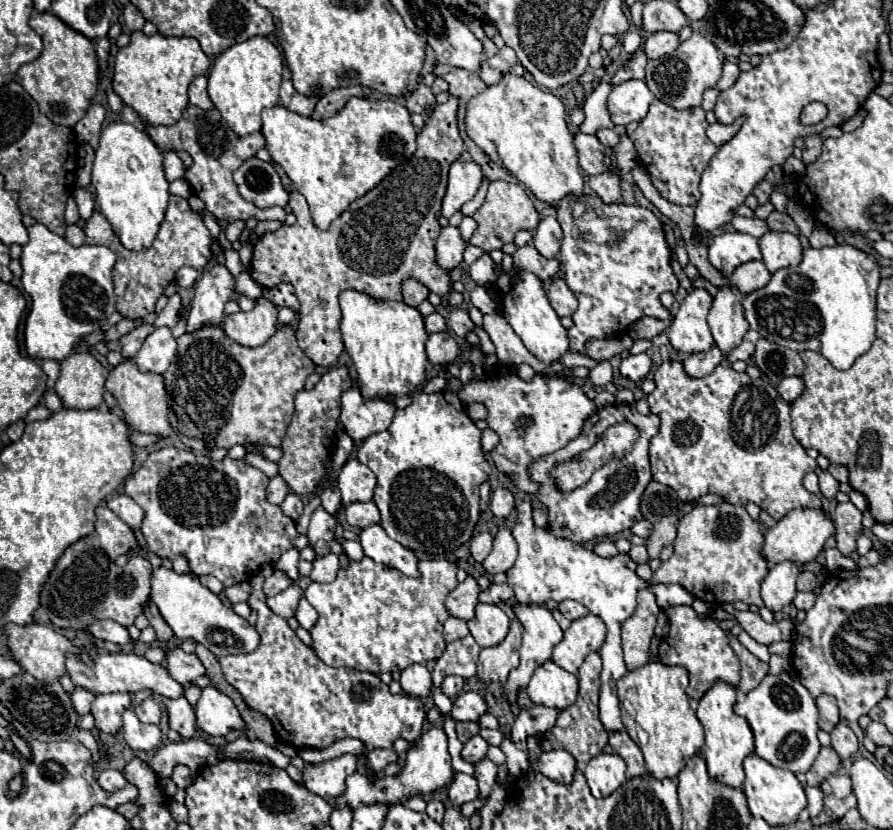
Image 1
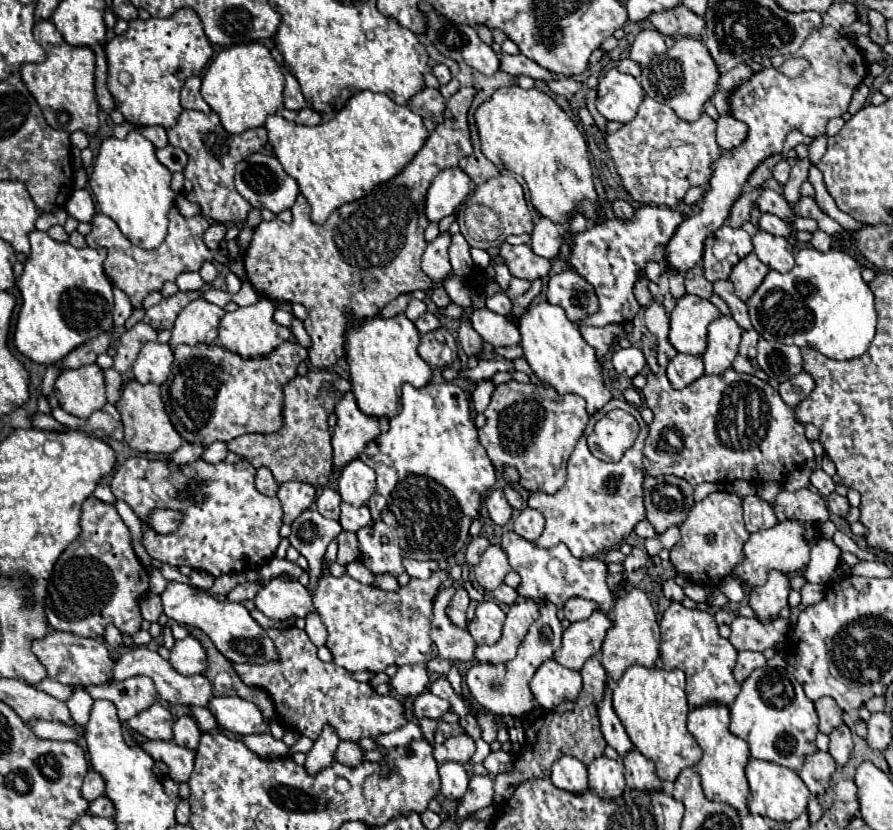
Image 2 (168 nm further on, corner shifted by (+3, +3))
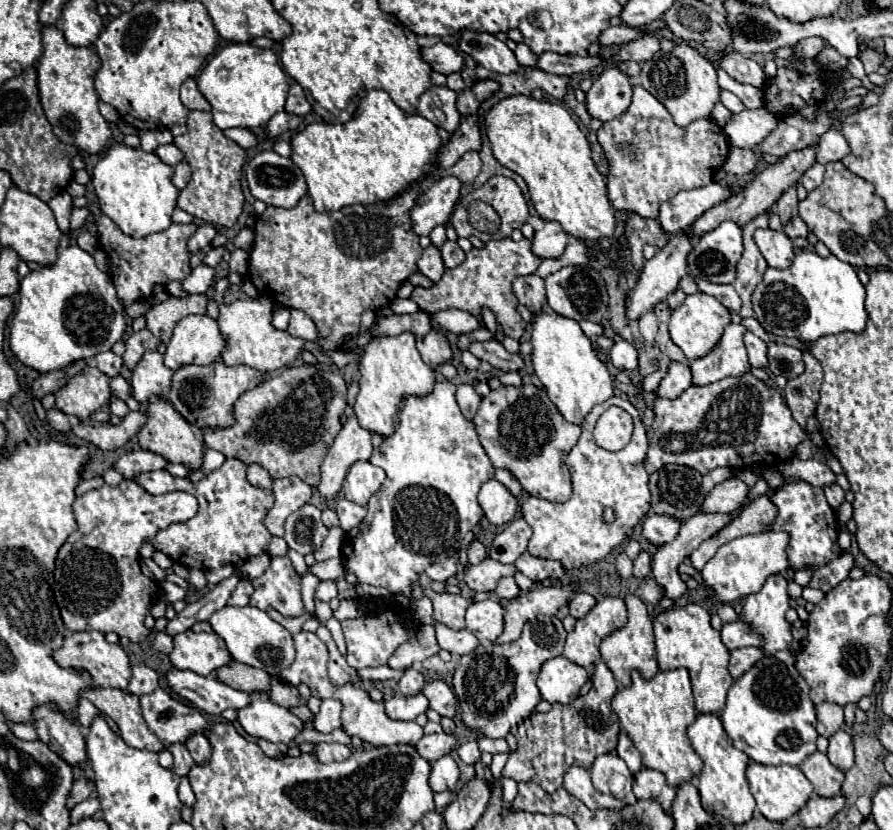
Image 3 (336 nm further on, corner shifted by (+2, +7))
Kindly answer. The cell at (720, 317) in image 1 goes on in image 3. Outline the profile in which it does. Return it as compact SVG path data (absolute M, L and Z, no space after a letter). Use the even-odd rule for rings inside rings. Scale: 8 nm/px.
M733 322L727 324L715 348L709 354L691 362L693 384L705 386L719 382L727 376L741 376L749 372L751 364L747 360L747 350L743 346L743 334L745 326Z

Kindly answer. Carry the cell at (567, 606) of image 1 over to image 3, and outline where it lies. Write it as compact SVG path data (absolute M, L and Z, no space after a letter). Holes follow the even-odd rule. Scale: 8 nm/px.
M587 592L575 594L575 596L571 598L571 602L569 602L569 614L571 614L573 618L585 618L595 604L597 604L595 596L591 596L591 594L587 594Z

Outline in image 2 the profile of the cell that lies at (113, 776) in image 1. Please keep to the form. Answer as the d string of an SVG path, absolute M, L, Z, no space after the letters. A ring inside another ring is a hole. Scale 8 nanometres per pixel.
M88 770L80 792L82 792L82 798L84 798L84 800L92 802L92 800L104 796L104 788L106 788L106 784L102 782L102 776L100 776L100 774L94 774L92 770Z

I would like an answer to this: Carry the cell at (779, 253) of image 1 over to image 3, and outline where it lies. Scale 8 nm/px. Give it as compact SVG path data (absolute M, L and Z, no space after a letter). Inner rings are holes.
M765 228L765 230L755 230L753 240L771 268L783 270L791 266L795 252L793 252L793 244L787 234Z

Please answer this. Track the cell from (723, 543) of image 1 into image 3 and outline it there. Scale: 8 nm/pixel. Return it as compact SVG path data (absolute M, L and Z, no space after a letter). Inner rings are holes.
M729 478L729 480L717 484L705 496L701 512L703 514L733 514L745 502L747 494L749 494L749 488L741 480Z

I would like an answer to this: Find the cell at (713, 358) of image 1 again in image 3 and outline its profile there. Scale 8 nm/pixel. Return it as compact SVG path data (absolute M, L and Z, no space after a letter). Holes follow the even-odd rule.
M671 362L669 368L667 368L665 378L661 380L661 384L657 388L657 394L663 396L663 398L677 398L691 384L693 384L691 368L687 364L681 364L681 362Z

